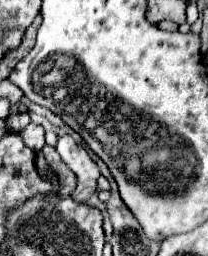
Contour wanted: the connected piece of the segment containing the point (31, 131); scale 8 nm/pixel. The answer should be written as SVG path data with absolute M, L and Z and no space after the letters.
M31 123L31 125L27 125L21 133L19 133L19 137L23 139L23 143L31 149L31 151L41 151L41 147L45 145L45 131L43 131L43 127L41 125L35 125L35 123Z

